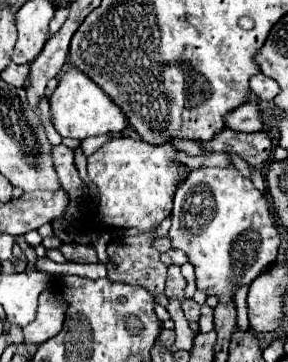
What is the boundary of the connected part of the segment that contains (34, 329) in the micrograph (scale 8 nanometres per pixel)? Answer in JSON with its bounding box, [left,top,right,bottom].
[22,289,66,345]

